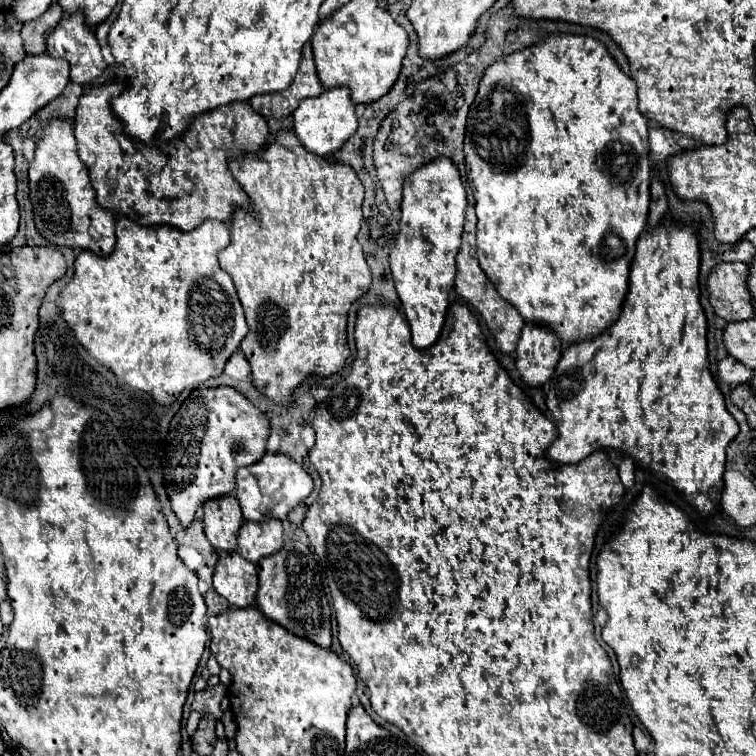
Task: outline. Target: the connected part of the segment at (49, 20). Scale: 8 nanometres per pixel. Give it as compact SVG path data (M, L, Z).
M53 2L43 16L39 16L37 20L25 22L23 30L21 30L25 52L31 56L43 54L45 52L45 40L47 40L49 32L55 30L55 26L59 24L61 18L63 18L63 8L57 2Z

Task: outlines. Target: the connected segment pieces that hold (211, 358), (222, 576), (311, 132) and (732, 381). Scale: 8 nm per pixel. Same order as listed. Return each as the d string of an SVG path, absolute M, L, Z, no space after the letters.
M121 216L121 218L117 218L115 234L117 234L117 244L115 244L115 250L113 250L111 256L101 258L101 256L95 256L93 252L87 252L87 250L77 256L77 260L75 260L75 274L73 274L71 282L57 296L57 308L59 308L59 314L63 316L63 320L67 322L67 326L71 328L73 336L79 340L79 344L97 362L101 362L105 368L109 368L121 382L129 384L135 390L141 390L141 392L149 394L157 404L165 404L167 406L167 404L173 404L185 388L199 388L209 378L221 376L221 372L225 370L227 360L233 356L233 352L239 348L241 340L249 332L249 326L245 322L245 314L243 314L237 290L233 286L233 280L231 280L231 276L225 270L221 270L221 266L217 262L217 252L223 250L229 244L229 226L223 224L223 222L217 222L217 220L205 220L195 230L181 232L181 230L177 230L173 226L143 228L143 226L135 224L133 220Z
M239 552L221 554L217 566L213 584L215 590L227 598L237 608L247 608L255 604L257 594L257 566L247 562Z
M331 88L325 90L317 98L305 98L301 100L299 108L293 112L295 120L295 134L299 142L313 154L325 158L335 154L357 130L357 116L355 116L355 104L349 96L349 88Z
M725 356L723 360L719 360L717 364L717 376L727 382L729 386L739 386L739 384L745 384L753 378L753 370L745 368L745 364L737 362L733 356Z

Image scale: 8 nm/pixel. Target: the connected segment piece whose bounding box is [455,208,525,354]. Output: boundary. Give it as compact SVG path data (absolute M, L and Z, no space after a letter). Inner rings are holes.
M467 210L467 220L465 220L465 232L463 232L463 244L459 248L459 254L457 254L457 278L455 278L455 290L459 296L463 296L485 320L489 332L493 334L495 338L495 344L501 352L505 354L513 354L515 348L517 348L517 340L519 340L519 334L521 334L521 328L525 326L523 318L519 316L519 312L509 304L505 302L501 296L497 296L497 290L495 286L489 282L489 278L485 276L485 272L481 270L479 262L477 262L477 246L475 246L475 224L477 224L477 218L475 218L475 210Z

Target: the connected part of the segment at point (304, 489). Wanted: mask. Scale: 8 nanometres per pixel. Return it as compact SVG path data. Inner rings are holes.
M267 452L259 462L237 470L237 488L235 498L239 500L241 512L249 522L263 520L285 520L287 514L299 506L313 492L313 480L305 468L283 454Z

